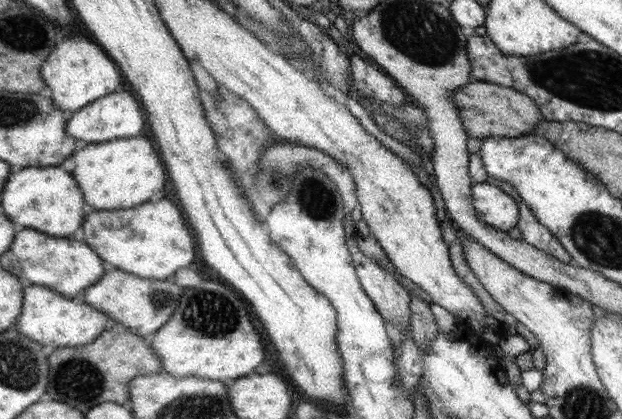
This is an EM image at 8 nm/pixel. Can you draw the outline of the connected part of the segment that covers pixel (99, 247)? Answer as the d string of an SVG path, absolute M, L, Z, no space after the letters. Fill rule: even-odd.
M157 199L142 207L124 211L94 211L85 216L84 241L97 252L107 267L164 281L196 259L196 238L192 237L186 215L170 199Z

